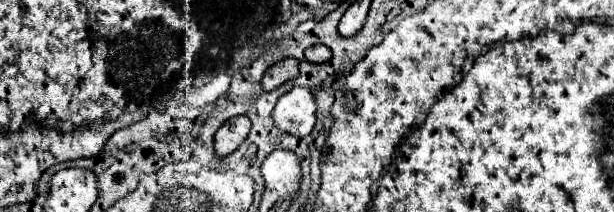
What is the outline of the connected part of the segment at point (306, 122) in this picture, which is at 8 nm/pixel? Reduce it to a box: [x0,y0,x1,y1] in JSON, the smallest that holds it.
[272,87,316,139]

